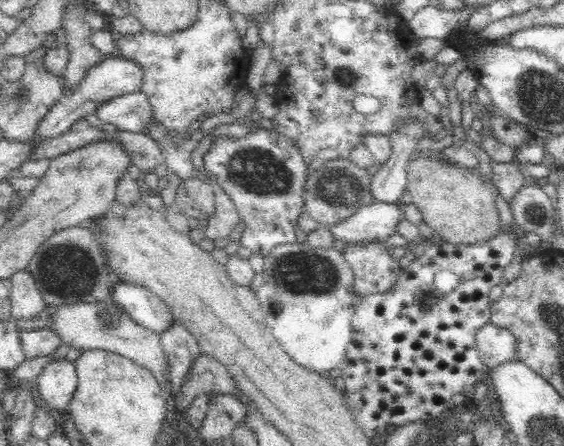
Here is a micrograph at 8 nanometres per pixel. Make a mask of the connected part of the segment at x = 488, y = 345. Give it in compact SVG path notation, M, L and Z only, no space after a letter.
M492 322L485 324L476 336L480 358L490 369L518 361L518 344L506 327Z

